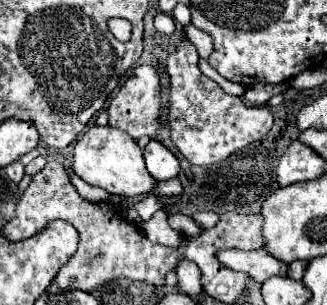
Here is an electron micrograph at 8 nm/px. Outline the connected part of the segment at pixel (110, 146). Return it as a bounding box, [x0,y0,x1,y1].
[73,126,155,196]

